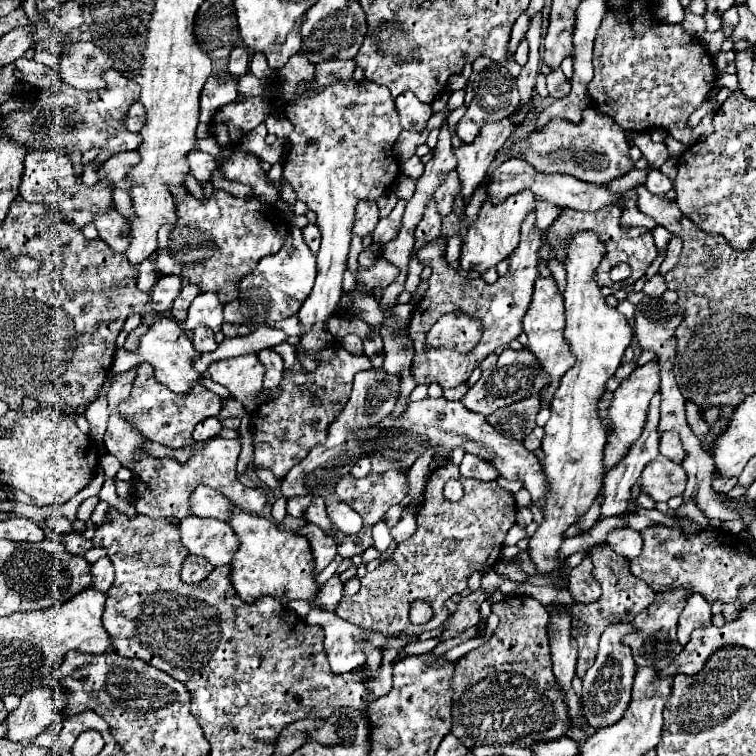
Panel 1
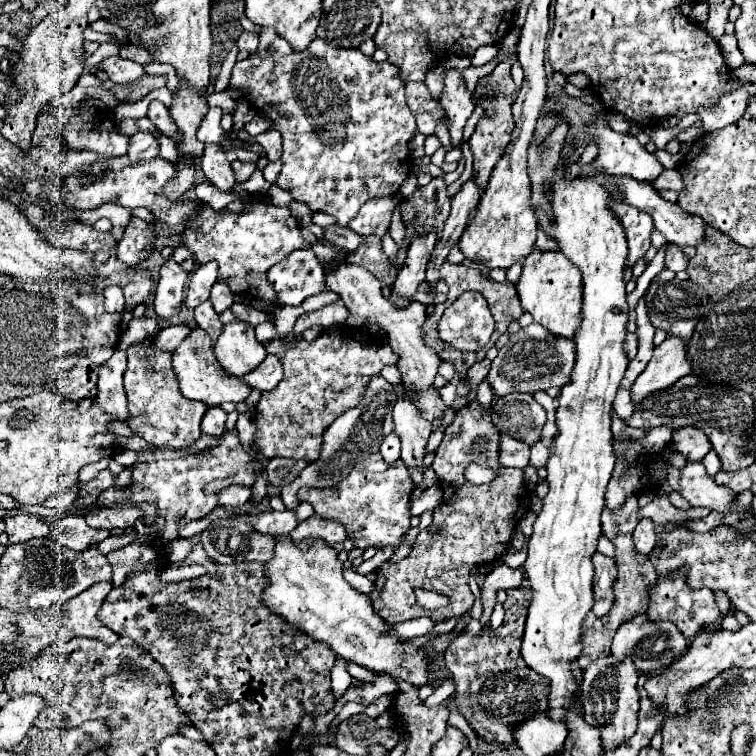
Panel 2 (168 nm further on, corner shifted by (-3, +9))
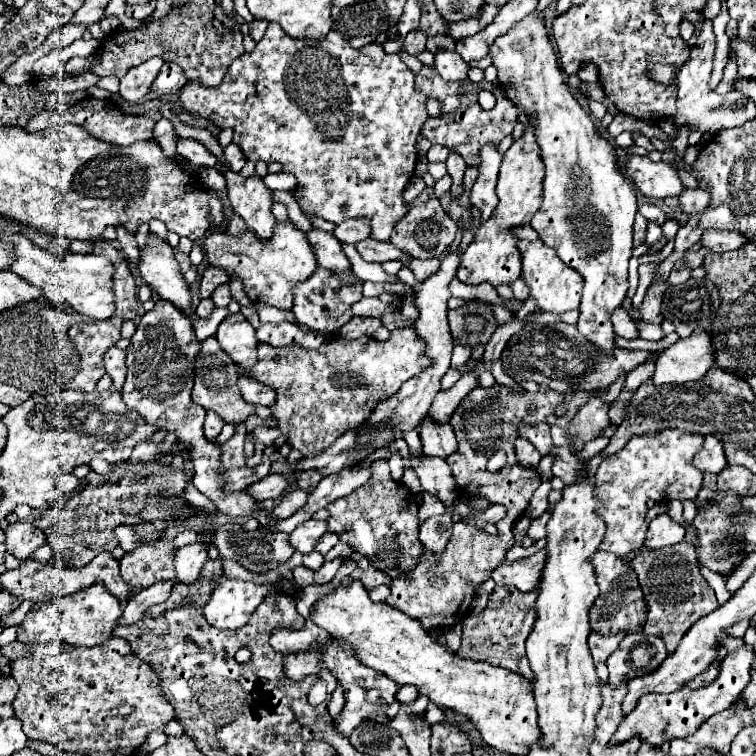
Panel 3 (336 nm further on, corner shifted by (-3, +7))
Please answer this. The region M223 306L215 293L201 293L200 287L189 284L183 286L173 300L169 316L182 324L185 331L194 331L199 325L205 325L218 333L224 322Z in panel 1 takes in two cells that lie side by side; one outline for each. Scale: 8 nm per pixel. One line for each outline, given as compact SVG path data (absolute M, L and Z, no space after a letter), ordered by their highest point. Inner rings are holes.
M189 284L183 286L177 298L173 300L171 310L169 312L170 318L177 321L177 323L183 324L185 318L187 318L188 310L193 302L193 299L201 293L200 287L195 284Z
M200 293L191 302L182 329L194 331L199 325L205 325L214 333L218 333L224 322L223 306L215 293Z

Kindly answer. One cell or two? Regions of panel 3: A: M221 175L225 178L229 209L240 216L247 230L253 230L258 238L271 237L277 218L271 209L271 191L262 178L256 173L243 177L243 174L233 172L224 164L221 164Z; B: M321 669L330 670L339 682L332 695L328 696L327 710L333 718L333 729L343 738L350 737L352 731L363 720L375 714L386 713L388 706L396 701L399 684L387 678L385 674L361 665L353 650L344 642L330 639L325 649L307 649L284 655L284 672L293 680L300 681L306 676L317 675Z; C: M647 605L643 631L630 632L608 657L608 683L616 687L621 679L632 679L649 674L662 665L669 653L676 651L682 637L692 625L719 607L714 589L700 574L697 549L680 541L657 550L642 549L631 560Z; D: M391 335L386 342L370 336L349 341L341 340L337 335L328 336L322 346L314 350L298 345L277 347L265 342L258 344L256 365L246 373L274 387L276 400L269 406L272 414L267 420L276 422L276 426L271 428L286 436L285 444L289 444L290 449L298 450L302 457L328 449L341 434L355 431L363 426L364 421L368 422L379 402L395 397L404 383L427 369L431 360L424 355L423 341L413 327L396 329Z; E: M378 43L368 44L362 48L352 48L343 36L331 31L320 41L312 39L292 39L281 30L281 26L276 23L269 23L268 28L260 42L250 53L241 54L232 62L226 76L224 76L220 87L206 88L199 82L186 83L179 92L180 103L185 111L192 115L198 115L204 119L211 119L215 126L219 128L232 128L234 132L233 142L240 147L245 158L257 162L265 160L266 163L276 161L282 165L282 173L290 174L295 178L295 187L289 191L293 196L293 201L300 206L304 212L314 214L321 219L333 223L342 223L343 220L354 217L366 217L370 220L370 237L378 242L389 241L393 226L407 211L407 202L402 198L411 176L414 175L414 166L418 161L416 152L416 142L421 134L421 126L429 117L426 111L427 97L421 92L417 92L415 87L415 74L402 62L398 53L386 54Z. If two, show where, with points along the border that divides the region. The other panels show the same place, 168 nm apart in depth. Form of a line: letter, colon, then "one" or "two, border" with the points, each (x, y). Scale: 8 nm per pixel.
A: one
B: two, border (339, 684), (344, 690), (344, 702), (335, 719)
C: two, border (642, 631), (656, 635), (669, 652)
D: one
E: one

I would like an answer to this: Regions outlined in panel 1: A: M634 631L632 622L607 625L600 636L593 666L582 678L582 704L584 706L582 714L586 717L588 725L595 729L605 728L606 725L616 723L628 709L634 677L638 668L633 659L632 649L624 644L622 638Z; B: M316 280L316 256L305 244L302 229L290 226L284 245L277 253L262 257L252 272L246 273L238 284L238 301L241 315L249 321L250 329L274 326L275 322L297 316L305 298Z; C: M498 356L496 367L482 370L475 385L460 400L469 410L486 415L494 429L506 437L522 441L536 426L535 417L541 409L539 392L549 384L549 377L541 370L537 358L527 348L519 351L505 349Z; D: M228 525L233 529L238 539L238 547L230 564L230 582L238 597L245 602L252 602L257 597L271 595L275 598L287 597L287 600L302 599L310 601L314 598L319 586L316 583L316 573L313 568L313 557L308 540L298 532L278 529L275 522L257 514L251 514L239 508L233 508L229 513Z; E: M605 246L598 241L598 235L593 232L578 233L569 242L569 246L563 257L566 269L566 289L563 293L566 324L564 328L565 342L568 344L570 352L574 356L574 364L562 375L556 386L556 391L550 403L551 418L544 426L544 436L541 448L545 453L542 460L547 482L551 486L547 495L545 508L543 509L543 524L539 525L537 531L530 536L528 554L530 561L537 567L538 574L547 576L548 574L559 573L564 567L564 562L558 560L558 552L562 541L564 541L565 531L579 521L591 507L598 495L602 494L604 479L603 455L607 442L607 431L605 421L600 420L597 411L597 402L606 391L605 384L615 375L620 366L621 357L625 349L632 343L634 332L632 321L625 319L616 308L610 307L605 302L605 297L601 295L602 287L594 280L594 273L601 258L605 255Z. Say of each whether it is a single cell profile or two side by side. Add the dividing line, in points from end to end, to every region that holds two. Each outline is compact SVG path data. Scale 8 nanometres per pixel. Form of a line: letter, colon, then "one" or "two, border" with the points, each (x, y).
A: one
B: one
C: two, border (538, 394), (533, 393), (520, 398), (486, 415)
D: one
E: one

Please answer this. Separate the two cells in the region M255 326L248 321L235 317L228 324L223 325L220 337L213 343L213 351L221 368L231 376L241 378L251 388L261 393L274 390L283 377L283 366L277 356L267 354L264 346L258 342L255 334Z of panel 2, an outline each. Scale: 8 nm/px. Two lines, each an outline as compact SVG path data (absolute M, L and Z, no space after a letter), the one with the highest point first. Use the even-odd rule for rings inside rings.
M235 317L223 325L220 337L213 343L216 359L231 376L242 378L266 358L267 352L254 335L254 327Z
M267 354L264 362L242 376L241 380L261 393L274 390L283 377L283 366L277 356Z

